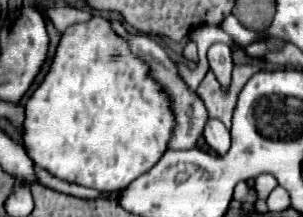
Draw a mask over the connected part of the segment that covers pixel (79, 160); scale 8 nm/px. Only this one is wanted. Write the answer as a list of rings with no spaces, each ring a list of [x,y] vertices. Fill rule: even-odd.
[[[94,16],[88,22],[70,26],[62,34],[50,72],[26,102],[22,142],[30,160],[38,168],[46,172],[50,170],[52,176],[66,182],[110,194],[126,188],[134,178],[148,172],[162,158],[168,148],[168,140],[172,138],[174,124],[176,118],[170,96],[150,74],[148,62],[130,52],[128,40],[116,34],[106,18]],[[110,70],[124,70],[127,78]]]

